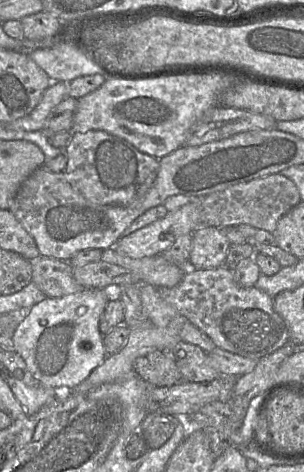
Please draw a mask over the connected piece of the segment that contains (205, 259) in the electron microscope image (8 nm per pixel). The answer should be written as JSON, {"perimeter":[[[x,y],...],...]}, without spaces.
{"perimeter":[[[199,227],[191,239],[190,269],[215,269],[225,264],[231,244],[219,228]]]}

